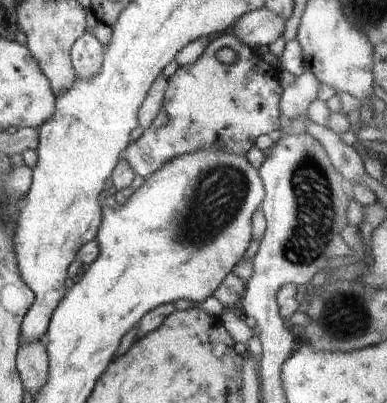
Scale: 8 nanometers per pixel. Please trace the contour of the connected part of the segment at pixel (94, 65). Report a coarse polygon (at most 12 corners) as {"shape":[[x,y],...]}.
{"shape":[[92,31],[74,41],[71,61],[78,79],[103,65],[103,46]]}

